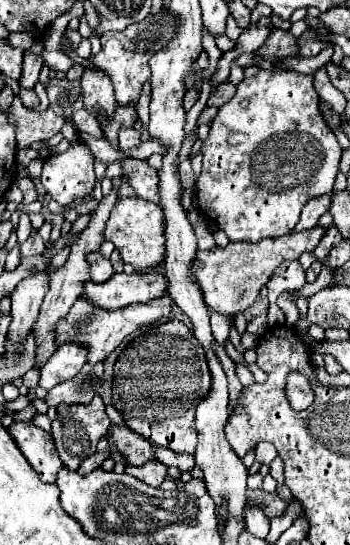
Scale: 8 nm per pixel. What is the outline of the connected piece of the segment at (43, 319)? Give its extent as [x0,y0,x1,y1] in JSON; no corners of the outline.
[33,191,117,369]

